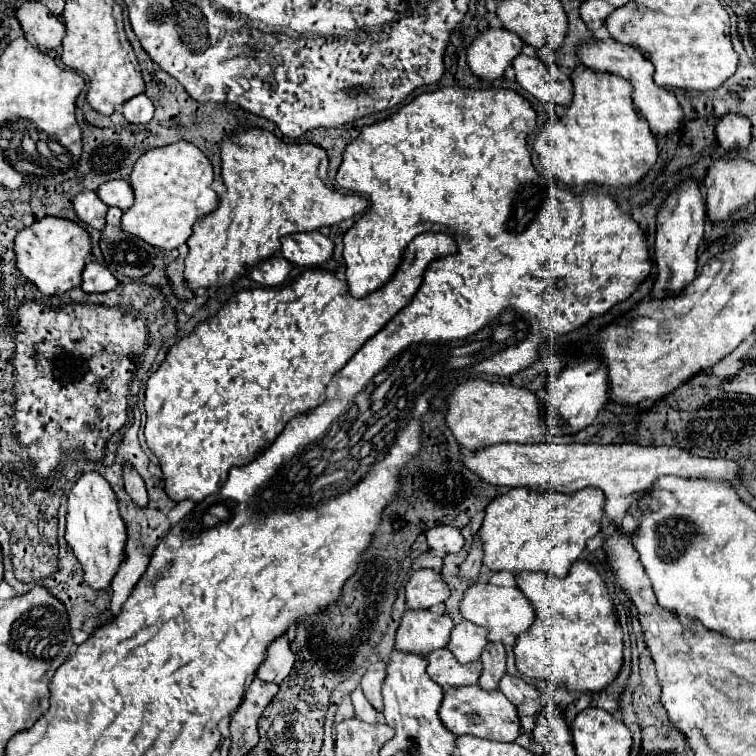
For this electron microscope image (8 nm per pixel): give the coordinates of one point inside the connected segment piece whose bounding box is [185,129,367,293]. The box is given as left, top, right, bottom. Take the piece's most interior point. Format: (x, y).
(273, 188)

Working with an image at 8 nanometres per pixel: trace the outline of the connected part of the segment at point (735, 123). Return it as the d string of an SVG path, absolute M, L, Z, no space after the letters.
M729 113L715 127L715 135L719 147L723 147L727 153L741 151L751 143L751 123L737 113Z

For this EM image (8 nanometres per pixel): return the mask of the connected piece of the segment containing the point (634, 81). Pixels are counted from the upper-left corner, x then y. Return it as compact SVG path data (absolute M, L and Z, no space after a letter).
M593 39L593 41L587 41L587 43L581 45L579 59L589 69L619 75L619 77L627 79L633 85L633 103L645 115L645 119L647 119L647 123L649 123L649 127L651 127L651 131L655 133L657 139L665 139L669 133L681 135L681 131L683 131L683 109L681 109L679 101L675 99L675 95L671 91L667 91L665 87L655 85L655 81L653 81L653 63L649 63L643 57L641 51L637 51L629 45L621 45L615 39L607 39L607 41Z

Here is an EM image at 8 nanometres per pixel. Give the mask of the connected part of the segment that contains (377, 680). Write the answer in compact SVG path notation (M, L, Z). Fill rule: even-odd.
M379 661L369 665L367 673L361 679L361 689L365 693L365 697L369 699L369 703L381 711L383 709L383 701L381 701L381 689L383 689L383 681L385 681L385 673L387 673L387 663Z

